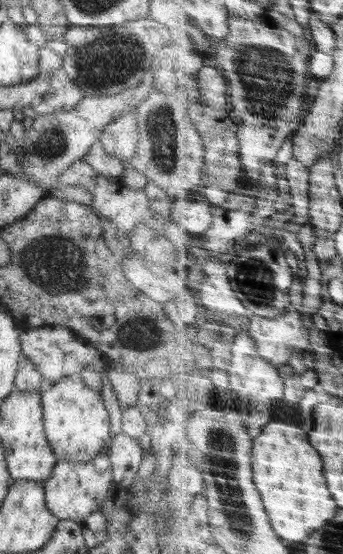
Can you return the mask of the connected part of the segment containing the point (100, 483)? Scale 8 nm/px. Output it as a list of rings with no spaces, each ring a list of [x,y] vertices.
[[[107,450],[99,452],[89,461],[69,461],[59,458],[51,476],[43,482],[45,504],[59,520],[80,522],[87,515],[101,508],[113,485],[112,482],[112,465]]]

